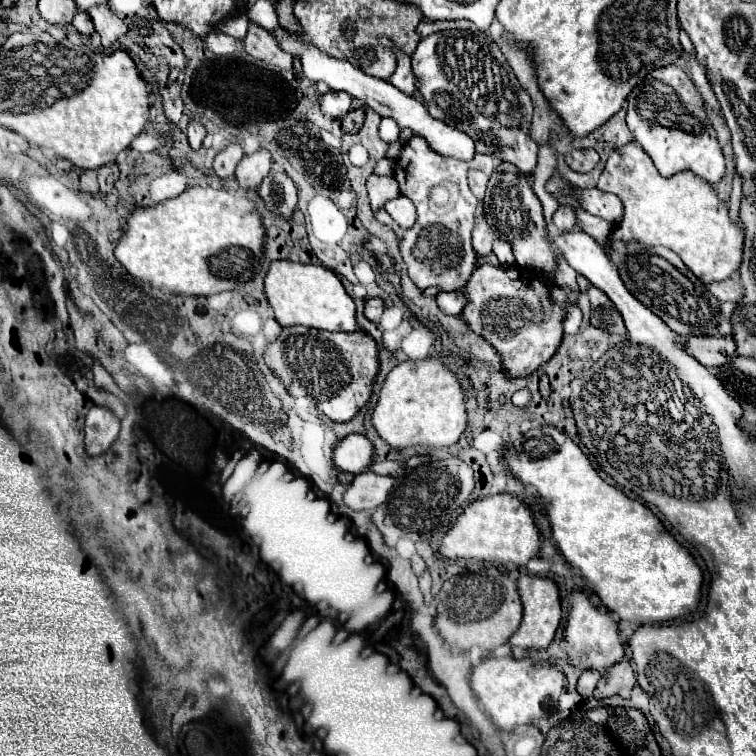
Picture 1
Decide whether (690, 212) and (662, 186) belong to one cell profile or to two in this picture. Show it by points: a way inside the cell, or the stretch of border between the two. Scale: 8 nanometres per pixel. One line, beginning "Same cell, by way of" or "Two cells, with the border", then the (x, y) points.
Same cell, by way of (677, 200)

